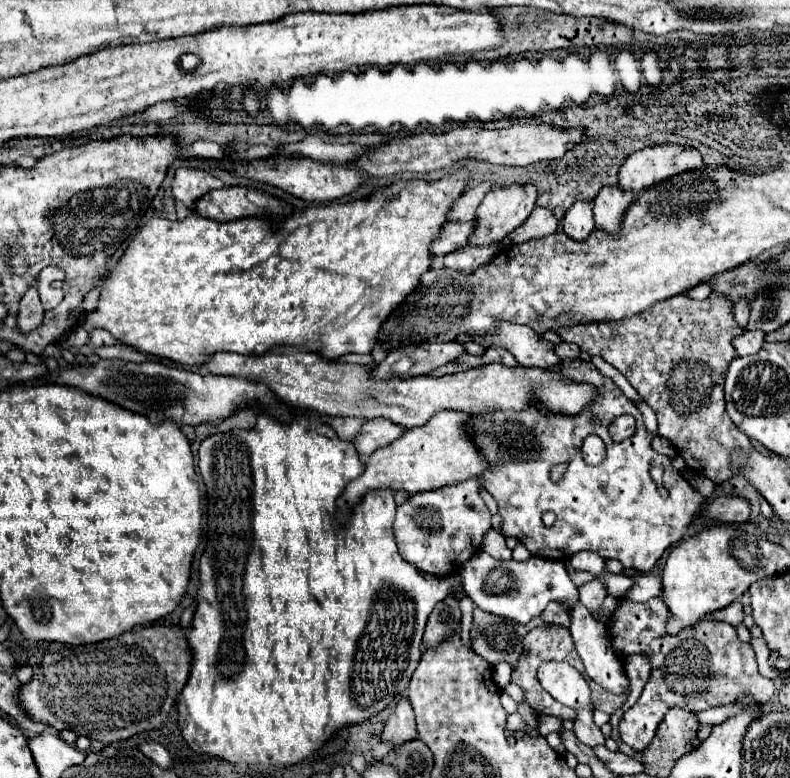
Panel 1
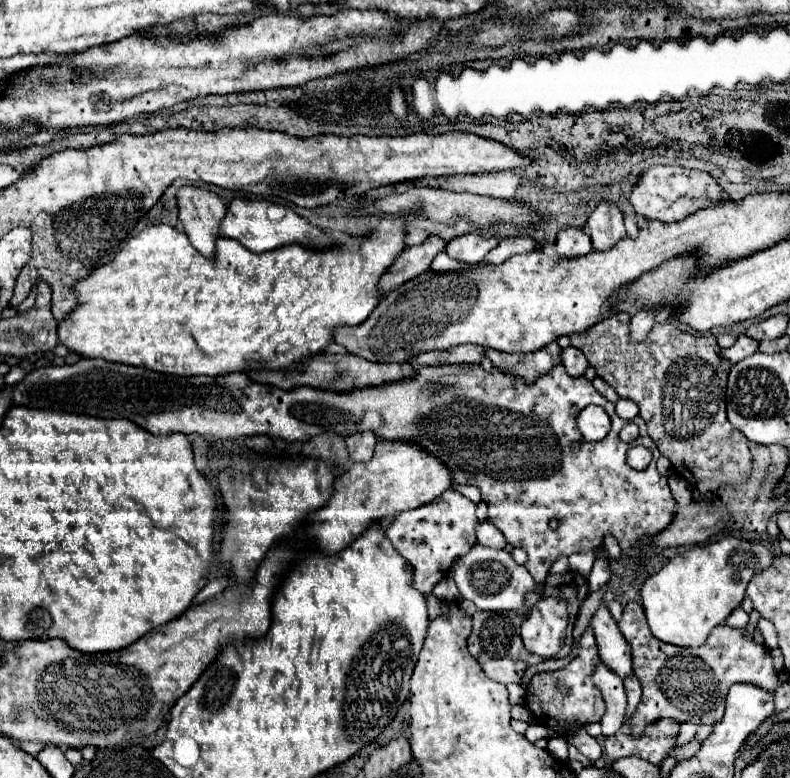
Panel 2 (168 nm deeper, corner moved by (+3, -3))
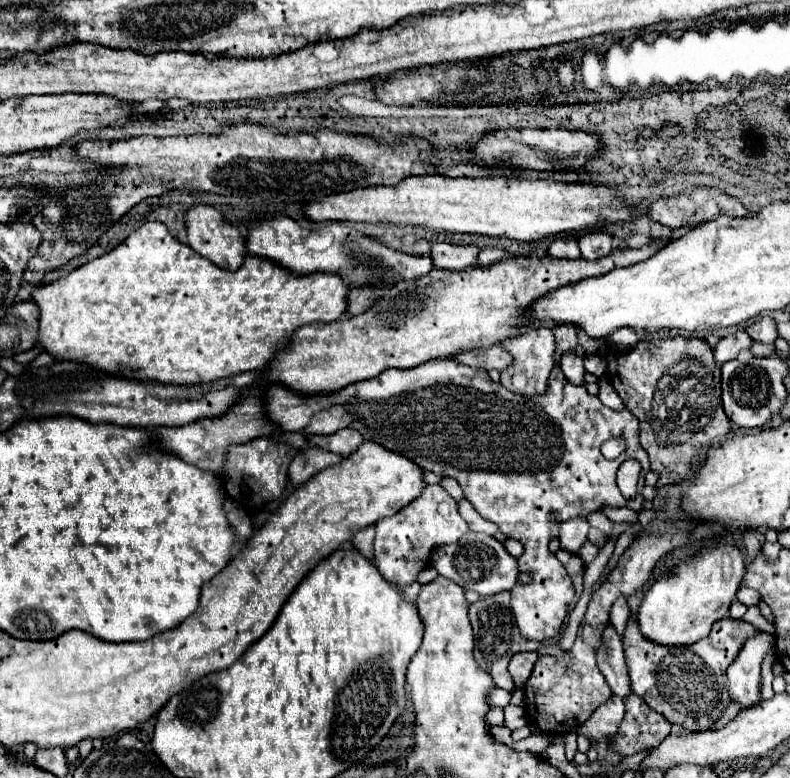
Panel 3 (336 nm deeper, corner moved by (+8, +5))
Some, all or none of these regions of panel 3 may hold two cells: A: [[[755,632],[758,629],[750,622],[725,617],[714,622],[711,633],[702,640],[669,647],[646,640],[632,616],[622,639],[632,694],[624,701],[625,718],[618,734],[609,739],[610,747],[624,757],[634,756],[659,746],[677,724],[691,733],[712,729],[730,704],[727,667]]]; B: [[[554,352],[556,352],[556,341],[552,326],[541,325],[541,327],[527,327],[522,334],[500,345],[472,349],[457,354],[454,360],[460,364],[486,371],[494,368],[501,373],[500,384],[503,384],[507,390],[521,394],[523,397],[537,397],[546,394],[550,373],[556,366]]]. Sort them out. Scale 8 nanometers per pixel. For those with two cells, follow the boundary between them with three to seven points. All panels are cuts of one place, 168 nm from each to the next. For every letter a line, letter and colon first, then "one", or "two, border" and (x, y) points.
A: two, border (632, 693), (638, 695), (650, 707), (660, 713), (673, 727)
B: two, border (499, 345), (511, 356), (511, 363), (501, 373)

